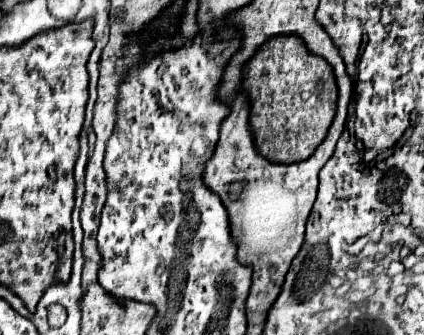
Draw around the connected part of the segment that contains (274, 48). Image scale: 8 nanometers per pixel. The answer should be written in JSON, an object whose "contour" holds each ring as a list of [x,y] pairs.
{"contour":[[[276,36],[256,52],[256,56],[248,62],[244,74],[246,78],[242,88],[246,90],[252,104],[250,128],[256,134],[258,152],[270,158],[272,162],[282,162],[282,164],[306,160],[324,140],[336,112],[338,88],[330,64],[324,58],[310,54],[298,36]]]}

